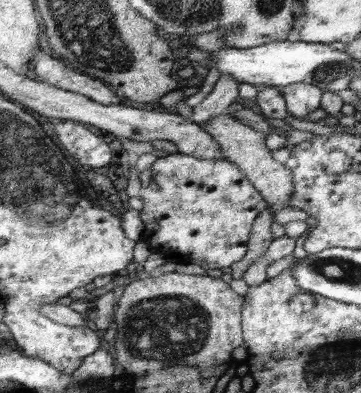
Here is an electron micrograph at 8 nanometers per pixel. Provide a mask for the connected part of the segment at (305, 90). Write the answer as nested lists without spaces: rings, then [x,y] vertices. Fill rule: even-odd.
[[[297,83],[281,86],[281,95],[285,99],[289,115],[294,118],[303,118],[321,108],[323,91],[311,84]]]

